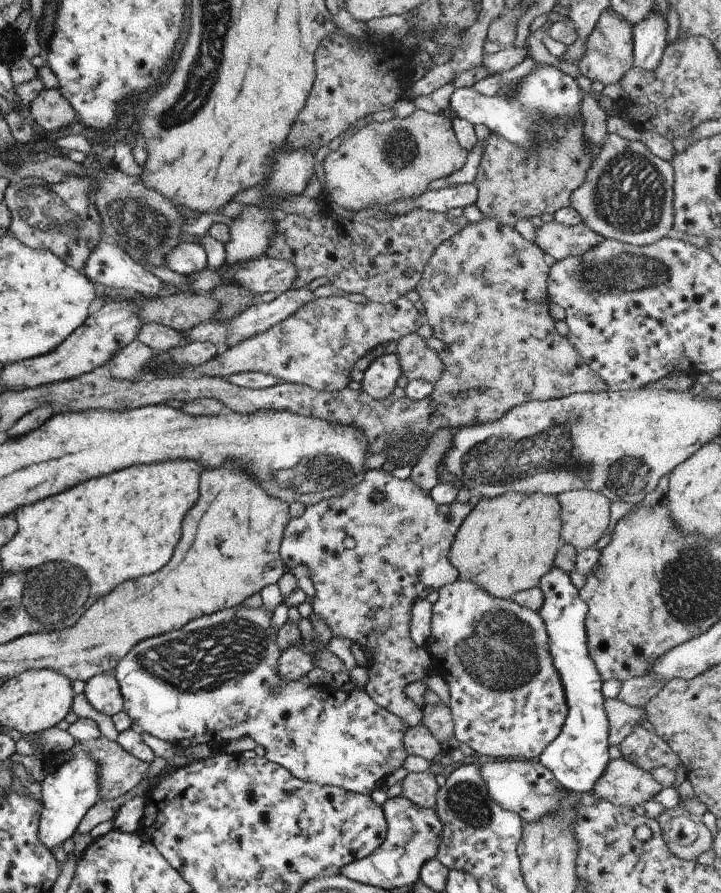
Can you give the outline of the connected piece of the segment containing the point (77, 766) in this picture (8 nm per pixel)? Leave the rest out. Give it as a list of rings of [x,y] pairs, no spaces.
[[[83,751],[78,754],[72,754],[71,760],[62,760],[61,758],[57,762],[52,762],[49,766],[49,771],[46,777],[40,782],[41,786],[41,801],[42,808],[39,814],[37,836],[41,840],[41,844],[51,852],[51,849],[61,846],[61,844],[67,839],[71,838],[72,834],[77,828],[81,818],[85,815],[85,812],[100,801],[99,786],[97,786],[97,776],[99,776],[99,764],[97,760],[91,756],[91,754]]]

